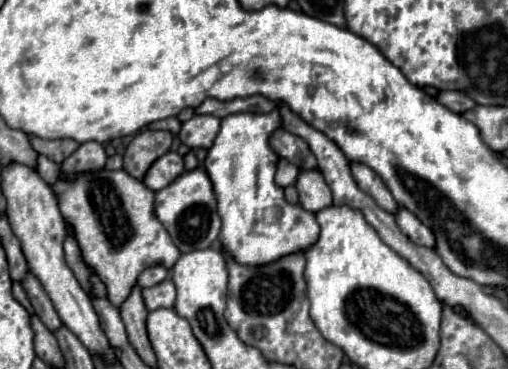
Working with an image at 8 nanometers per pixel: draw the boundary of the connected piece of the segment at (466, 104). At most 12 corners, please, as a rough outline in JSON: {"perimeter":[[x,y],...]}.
{"perimeter":[[441,91],[437,101],[453,113],[465,113],[475,101],[461,91]]}

